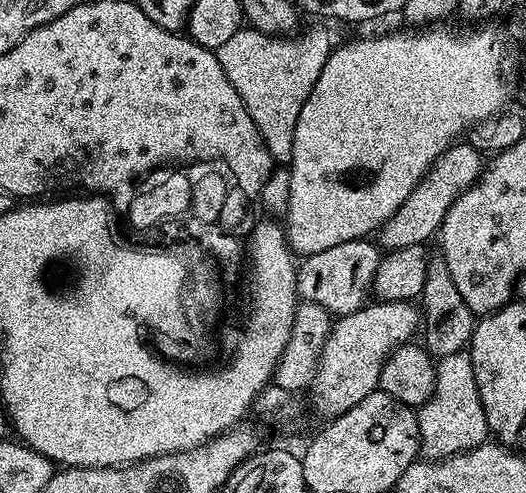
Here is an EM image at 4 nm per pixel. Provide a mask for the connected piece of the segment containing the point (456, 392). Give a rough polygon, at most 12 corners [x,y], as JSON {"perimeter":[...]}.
{"perimeter":[[468,350],[436,362],[420,448],[443,460],[488,440]]}

